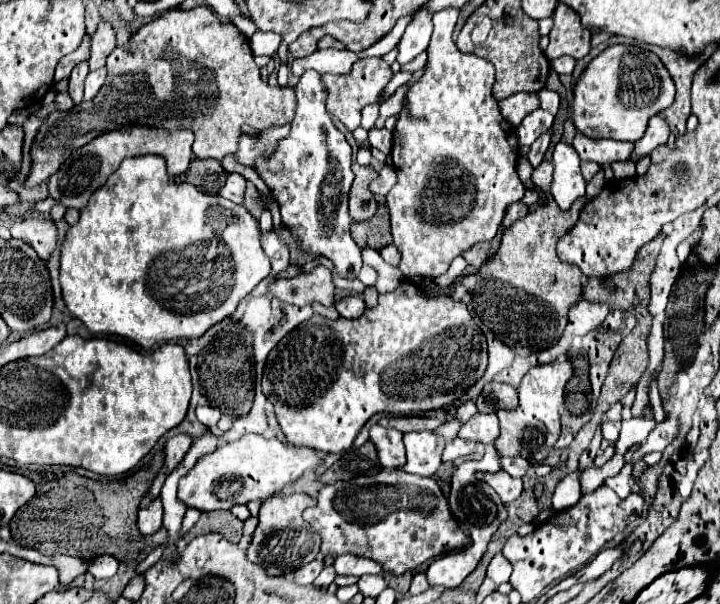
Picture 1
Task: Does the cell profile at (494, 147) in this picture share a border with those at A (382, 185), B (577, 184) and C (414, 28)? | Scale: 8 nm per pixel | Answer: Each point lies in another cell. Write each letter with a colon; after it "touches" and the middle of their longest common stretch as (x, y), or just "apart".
A: touches (395, 182)
B: apart
C: touches (431, 32)

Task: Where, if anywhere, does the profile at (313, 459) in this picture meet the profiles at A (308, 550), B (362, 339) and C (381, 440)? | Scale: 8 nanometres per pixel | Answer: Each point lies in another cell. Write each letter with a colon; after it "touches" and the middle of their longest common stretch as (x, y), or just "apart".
A: touches (270, 497)
B: touches (303, 446)
C: apart

